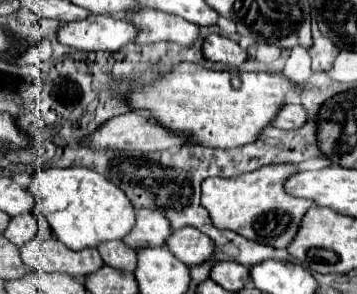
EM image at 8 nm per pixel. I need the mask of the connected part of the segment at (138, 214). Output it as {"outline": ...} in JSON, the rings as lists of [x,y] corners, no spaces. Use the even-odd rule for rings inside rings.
{"outline":[[[137,209],[135,211],[135,227],[123,239],[131,249],[143,247],[159,247],[165,245],[165,239],[171,235],[171,225],[167,217],[159,211]]]}

